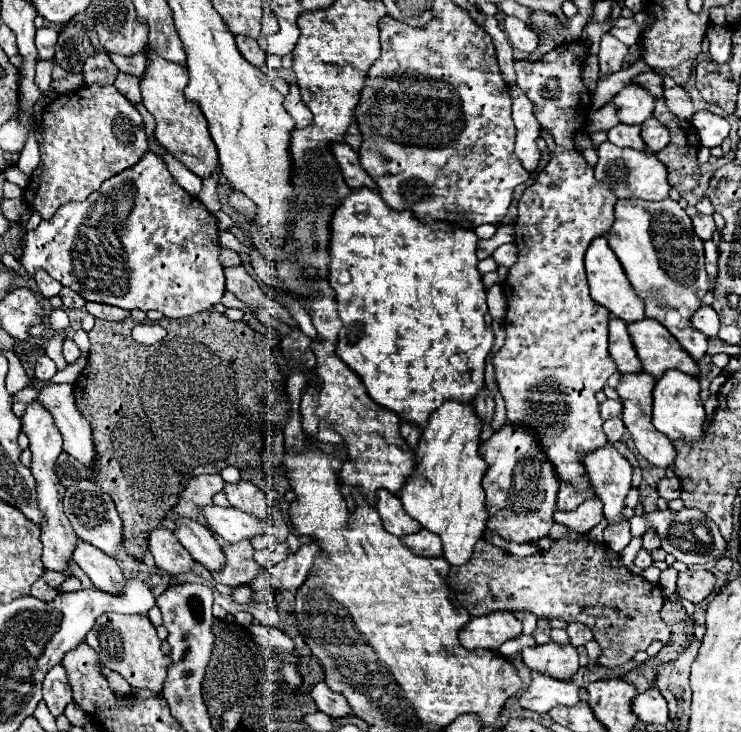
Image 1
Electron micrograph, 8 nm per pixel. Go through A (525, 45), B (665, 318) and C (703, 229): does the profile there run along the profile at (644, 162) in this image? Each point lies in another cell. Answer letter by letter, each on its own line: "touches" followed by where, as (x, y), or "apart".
A: apart
B: touches (644, 199)
C: apart

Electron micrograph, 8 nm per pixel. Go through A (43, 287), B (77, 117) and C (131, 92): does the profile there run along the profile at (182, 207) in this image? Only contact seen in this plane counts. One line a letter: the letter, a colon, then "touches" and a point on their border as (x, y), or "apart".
A: touches (49, 275)
B: touches (97, 188)
C: apart

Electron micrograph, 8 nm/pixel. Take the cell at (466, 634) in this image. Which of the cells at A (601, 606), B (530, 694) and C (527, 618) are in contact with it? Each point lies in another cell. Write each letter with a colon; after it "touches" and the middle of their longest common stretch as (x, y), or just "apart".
A: touches (491, 612)
B: apart
C: touches (518, 620)

